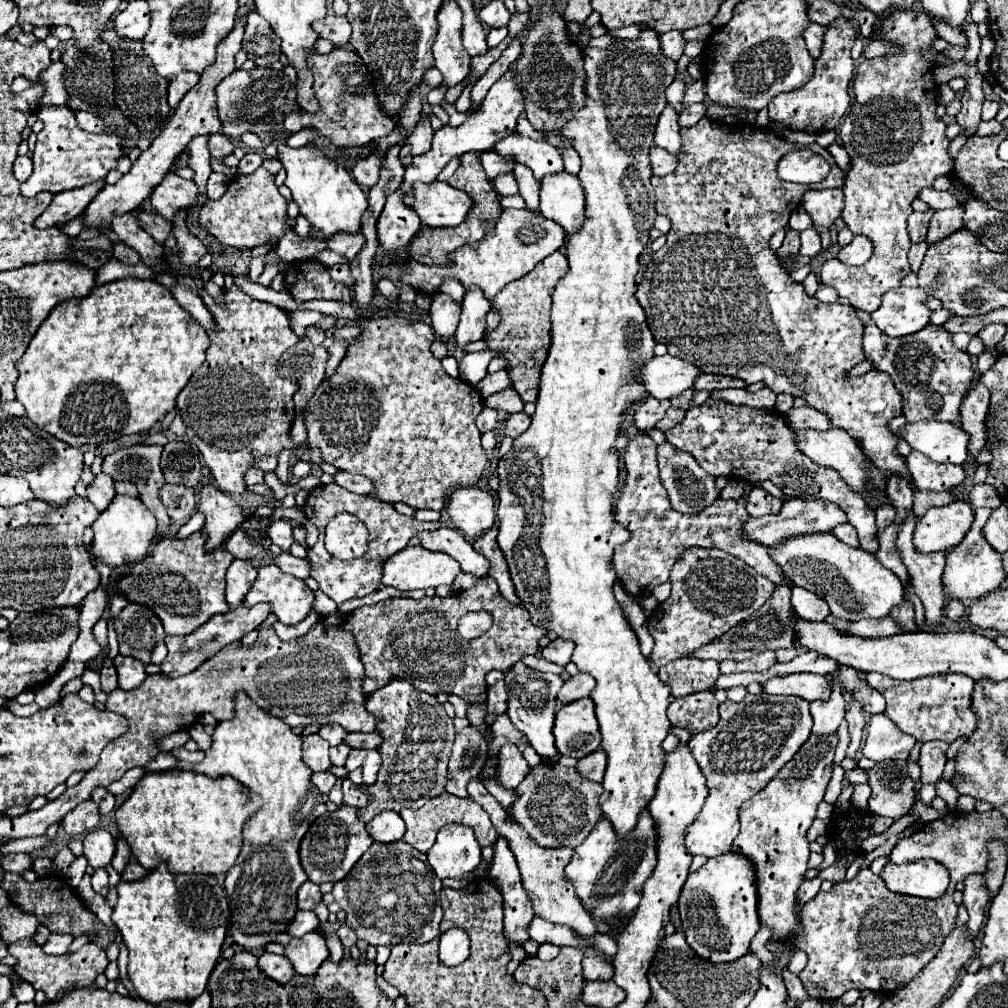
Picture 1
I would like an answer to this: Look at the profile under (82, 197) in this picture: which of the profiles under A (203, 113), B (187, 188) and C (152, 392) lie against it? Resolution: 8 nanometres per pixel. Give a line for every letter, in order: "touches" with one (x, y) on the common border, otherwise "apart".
A: touches (92, 198)
B: apart
C: apart

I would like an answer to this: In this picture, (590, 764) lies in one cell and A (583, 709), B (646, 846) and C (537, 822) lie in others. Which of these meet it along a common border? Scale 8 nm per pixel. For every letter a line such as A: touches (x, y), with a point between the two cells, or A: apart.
A: touches (589, 753)
B: apart
C: touches (586, 777)

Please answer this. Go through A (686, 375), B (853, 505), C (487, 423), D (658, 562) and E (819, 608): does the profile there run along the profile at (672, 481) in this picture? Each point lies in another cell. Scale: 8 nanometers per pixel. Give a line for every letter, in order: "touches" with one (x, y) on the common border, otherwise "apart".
A: apart
B: touches (692, 457)
C: apart
D: touches (668, 493)
E: apart

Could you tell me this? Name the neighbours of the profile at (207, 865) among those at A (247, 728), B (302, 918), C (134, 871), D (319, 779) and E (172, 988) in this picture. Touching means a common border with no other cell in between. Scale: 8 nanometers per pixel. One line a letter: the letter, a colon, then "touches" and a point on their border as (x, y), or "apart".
A: touches (249, 817)
B: apart
C: touches (140, 864)
D: apart
E: touches (180, 873)

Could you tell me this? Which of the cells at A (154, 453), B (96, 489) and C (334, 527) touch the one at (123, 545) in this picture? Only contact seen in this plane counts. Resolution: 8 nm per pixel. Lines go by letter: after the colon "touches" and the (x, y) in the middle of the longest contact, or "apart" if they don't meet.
A: touches (152, 512)
B: touches (108, 504)
C: apart

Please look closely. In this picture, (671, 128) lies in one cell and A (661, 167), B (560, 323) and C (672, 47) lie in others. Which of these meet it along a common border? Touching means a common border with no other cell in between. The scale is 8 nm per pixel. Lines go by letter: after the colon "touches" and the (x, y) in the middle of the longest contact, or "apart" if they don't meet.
A: touches (665, 149)
B: touches (656, 124)
C: apart

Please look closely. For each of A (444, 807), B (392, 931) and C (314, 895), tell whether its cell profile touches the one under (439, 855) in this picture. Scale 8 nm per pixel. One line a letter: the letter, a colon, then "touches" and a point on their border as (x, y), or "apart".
A: touches (462, 825)
B: touches (432, 867)
C: apart

